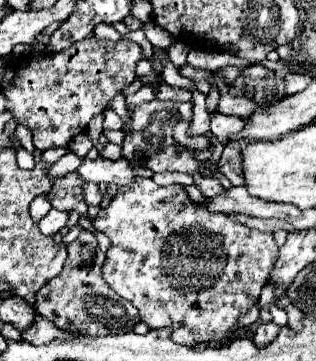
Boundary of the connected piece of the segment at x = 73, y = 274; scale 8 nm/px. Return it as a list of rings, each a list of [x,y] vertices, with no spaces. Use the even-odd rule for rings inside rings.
[[[80,232],[80,236],[68,246],[68,258],[62,272],[46,282],[36,294],[36,312],[52,320],[60,330],[82,332],[90,336],[124,334],[140,320],[138,310],[124,298],[120,298],[100,274],[104,262],[104,252],[98,248],[96,236],[92,232]]]

